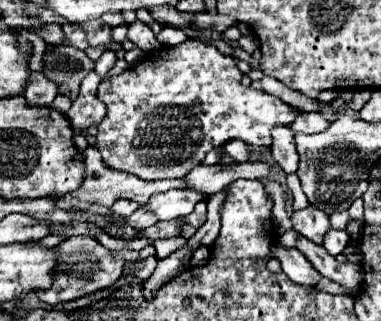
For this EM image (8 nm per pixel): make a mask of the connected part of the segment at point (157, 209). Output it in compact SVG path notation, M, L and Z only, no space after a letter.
M170 189L162 195L154 195L154 199L150 199L150 203L146 203L150 207L150 211L154 211L158 215L160 221L170 221L170 219L180 219L186 217L194 211L196 203L200 201L208 201L208 195L196 189Z

